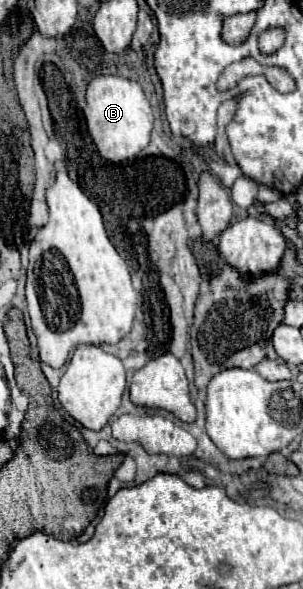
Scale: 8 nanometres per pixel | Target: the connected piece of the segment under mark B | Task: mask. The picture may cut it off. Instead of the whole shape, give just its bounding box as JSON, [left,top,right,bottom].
[84,75,154,163]

